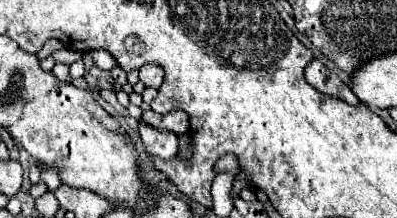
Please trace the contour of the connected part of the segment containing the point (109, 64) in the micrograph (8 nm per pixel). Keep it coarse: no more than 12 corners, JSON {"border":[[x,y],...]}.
{"border":[[87,51],[99,69],[113,69],[117,63],[107,51]]}

